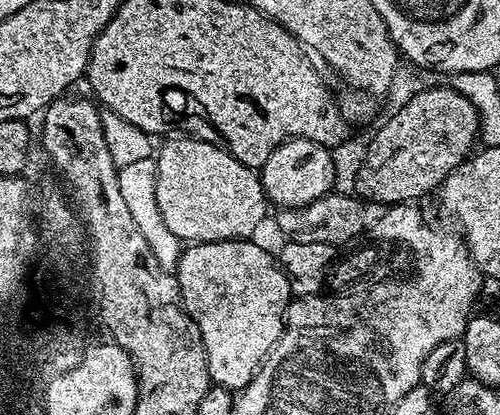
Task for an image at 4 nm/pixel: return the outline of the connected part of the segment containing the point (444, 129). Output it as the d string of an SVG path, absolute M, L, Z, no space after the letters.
M454 87L426 88L418 92L399 112L394 112L378 128L378 133L370 140L366 148L366 157L358 168L357 195L363 201L375 200L381 206L410 204L418 202L421 196L426 196L441 188L448 174L456 170L475 151L475 142L479 139L478 111L476 107Z

